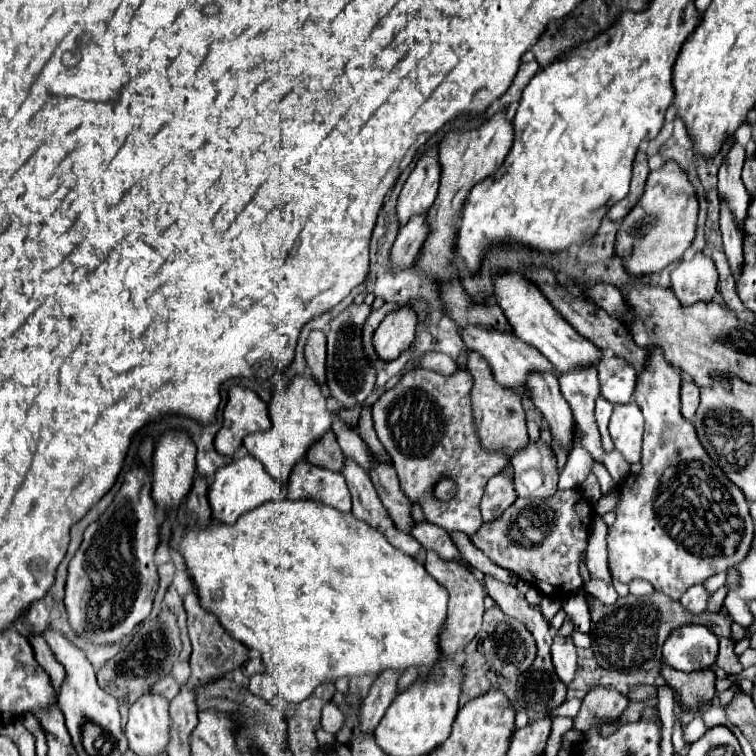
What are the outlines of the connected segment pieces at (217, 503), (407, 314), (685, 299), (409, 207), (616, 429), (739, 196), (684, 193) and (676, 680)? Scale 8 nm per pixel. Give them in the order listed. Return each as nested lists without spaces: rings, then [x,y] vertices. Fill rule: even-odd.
[[[245,455],[239,459],[233,459],[229,465],[217,469],[213,483],[209,485],[209,505],[211,505],[211,517],[221,523],[235,523],[243,513],[259,507],[261,503],[275,501],[281,497],[281,487],[271,479],[271,475],[265,471],[259,459]]]
[[[405,307],[391,311],[373,333],[373,347],[377,357],[381,361],[393,361],[403,351],[407,351],[415,339],[415,325],[417,315],[413,309]]]
[[[697,253],[689,261],[681,261],[679,267],[671,271],[671,289],[683,305],[711,301],[717,293],[717,281],[715,263],[703,253]]]
[[[429,151],[423,155],[403,185],[403,191],[397,199],[397,221],[399,225],[407,225],[409,217],[425,215],[433,205],[439,189],[441,167],[437,159],[437,151]]]
[[[631,401],[627,405],[615,405],[609,433],[615,443],[615,449],[629,463],[641,459],[641,437],[643,437],[643,415],[641,409]]]
[[[735,143],[719,169],[719,195],[729,205],[733,221],[737,221],[737,229],[741,229],[741,235],[745,239],[743,225],[745,225],[745,213],[749,211],[749,193],[741,181],[743,163],[745,163],[745,149],[739,143]]]
[[[667,161],[665,167],[651,171],[643,197],[623,219],[617,233],[615,255],[621,259],[625,271],[635,277],[643,277],[659,273],[667,265],[679,261],[695,237],[697,209],[699,205],[695,199],[695,191],[677,163]]]
[[[661,665],[661,673],[667,681],[667,685],[671,685],[675,691],[681,693],[683,703],[691,709],[691,711],[699,711],[707,705],[711,705],[711,701],[715,699],[717,691],[715,691],[715,671],[711,669],[703,669],[703,671],[677,671],[671,669],[669,665]]]

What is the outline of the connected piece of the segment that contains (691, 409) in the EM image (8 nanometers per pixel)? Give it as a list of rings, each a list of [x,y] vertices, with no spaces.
[[[685,381],[681,389],[681,413],[685,419],[693,419],[699,405],[699,387],[693,381]]]

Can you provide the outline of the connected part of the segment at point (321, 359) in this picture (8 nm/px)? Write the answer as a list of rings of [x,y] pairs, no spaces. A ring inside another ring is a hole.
[[[313,331],[309,335],[309,341],[305,345],[305,357],[307,365],[311,369],[313,379],[325,387],[325,359],[327,359],[327,349],[325,349],[325,335],[321,331]]]

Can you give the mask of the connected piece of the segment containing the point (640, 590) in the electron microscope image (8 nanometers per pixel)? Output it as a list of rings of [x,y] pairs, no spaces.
[[[635,579],[633,583],[629,583],[629,589],[631,589],[631,593],[637,595],[637,597],[643,597],[643,595],[653,593],[653,587],[651,587],[647,581],[641,581],[641,579]]]

